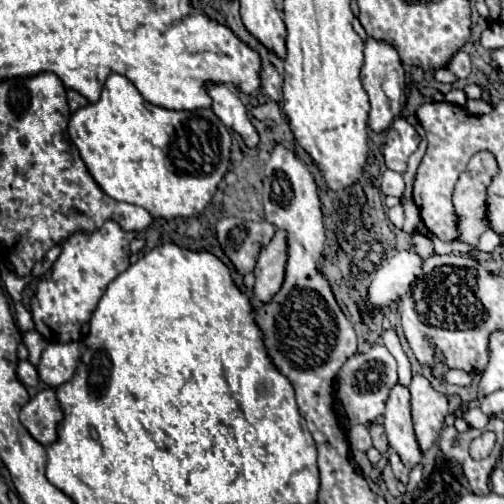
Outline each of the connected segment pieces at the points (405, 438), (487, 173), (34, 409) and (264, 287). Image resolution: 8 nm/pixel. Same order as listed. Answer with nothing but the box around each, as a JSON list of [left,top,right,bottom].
[[384,384,422,468],[454,152,498,244],[20,390,62,446],[254,232,286,302]]

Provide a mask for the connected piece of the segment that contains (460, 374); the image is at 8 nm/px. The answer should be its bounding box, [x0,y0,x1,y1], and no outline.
[446,370,472,386]

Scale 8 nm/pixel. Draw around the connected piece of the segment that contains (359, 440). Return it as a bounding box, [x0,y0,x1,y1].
[349,425,372,452]

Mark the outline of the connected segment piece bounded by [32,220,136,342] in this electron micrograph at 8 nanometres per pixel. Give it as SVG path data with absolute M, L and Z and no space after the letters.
M108 220L102 230L92 234L72 234L54 262L50 276L38 282L38 292L32 298L32 316L36 330L48 342L74 342L82 340L88 332L90 316L104 294L104 288L122 274L128 264L130 242L136 238L134 232L124 232L116 222Z

